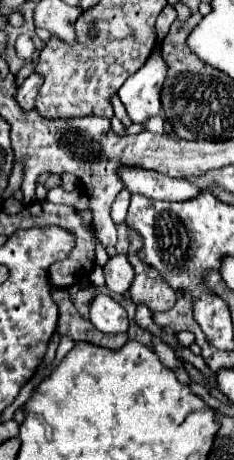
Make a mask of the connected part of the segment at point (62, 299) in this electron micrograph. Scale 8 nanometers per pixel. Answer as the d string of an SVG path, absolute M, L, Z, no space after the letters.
M53 287L51 295L53 295L53 301L59 305L59 323L57 323L57 333L59 335L67 335L75 343L85 341L85 343L93 343L93 345L107 347L107 349L113 349L113 351L119 351L119 347L125 345L125 341L127 341L125 333L105 335L105 333L97 331L89 321L81 319L81 315L77 313L75 305L69 299L67 289Z

